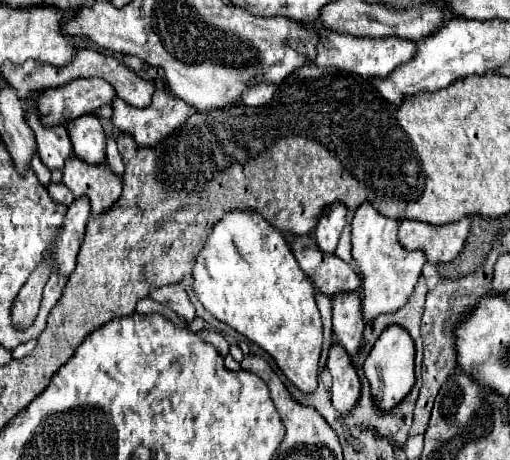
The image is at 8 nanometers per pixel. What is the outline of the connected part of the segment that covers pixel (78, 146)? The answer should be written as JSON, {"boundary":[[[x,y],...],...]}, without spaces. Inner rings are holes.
{"boundary":[[[96,114],[80,116],[66,124],[74,144],[74,154],[88,164],[106,162],[106,136]]]}

